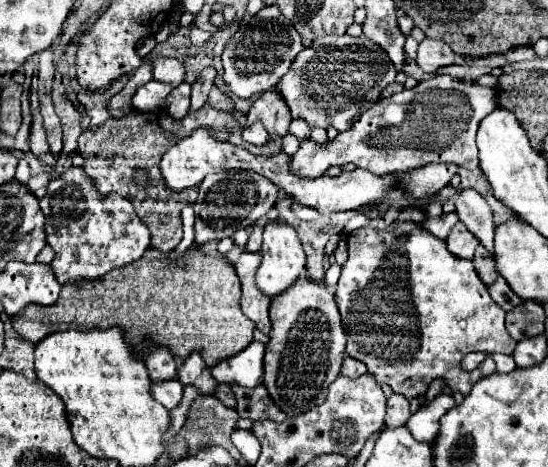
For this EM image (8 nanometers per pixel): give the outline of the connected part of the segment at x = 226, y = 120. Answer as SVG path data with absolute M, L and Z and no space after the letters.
M205 104L197 112L189 112L183 120L173 120L165 110L155 112L155 114L133 110L131 114L123 116L119 120L111 118L107 122L103 122L101 126L85 130L79 136L79 154L85 158L83 170L87 172L89 178L95 180L95 186L99 188L99 192L103 196L107 196L111 192L117 192L121 196L135 196L135 192L131 192L131 188L135 188L133 170L139 168L147 176L159 174L159 160L161 160L163 152L167 152L173 144L187 138L189 132L193 132L201 126L221 130L219 140L225 140L225 142L231 142L237 146L243 144L237 120L229 112L215 110L209 104Z

